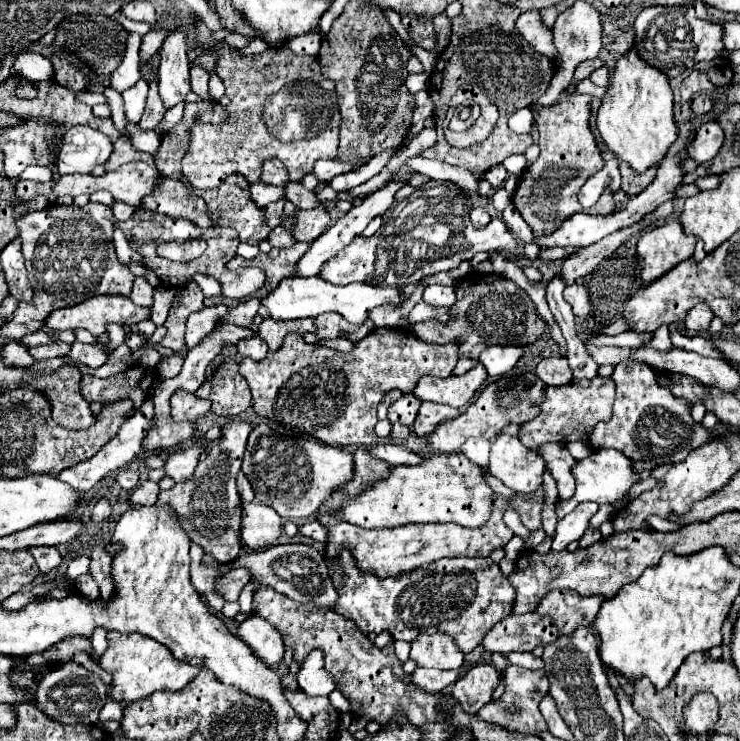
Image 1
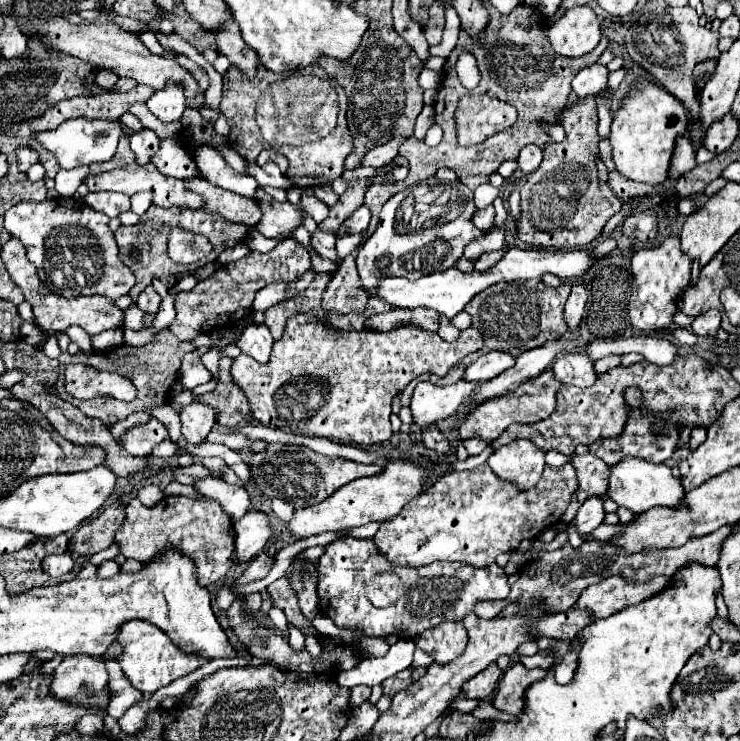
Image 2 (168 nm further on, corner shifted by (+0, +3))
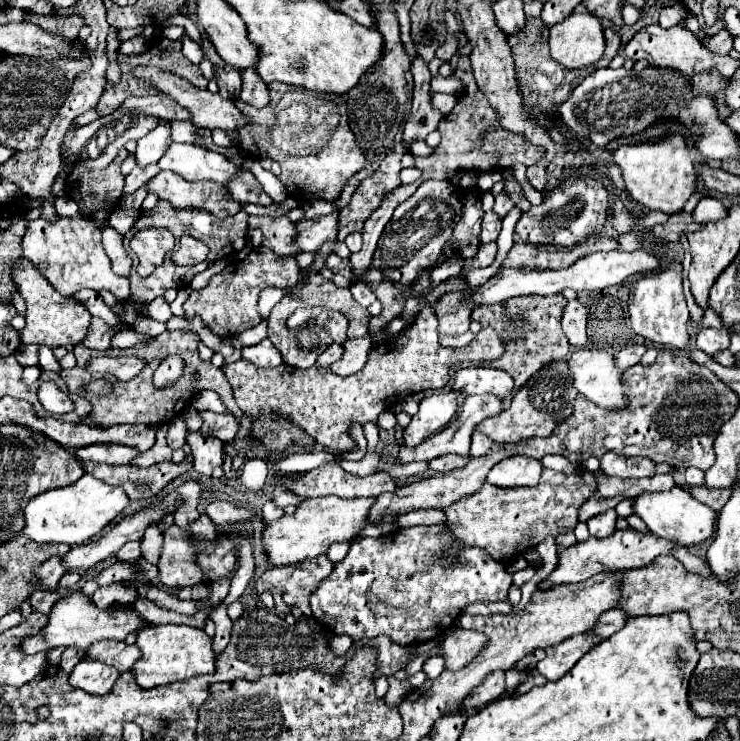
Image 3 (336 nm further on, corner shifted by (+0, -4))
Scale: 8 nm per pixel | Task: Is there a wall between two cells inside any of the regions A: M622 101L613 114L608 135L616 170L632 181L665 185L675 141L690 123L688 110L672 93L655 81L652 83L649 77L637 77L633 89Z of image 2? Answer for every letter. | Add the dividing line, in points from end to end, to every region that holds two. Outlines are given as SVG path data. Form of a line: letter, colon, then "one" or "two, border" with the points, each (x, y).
A: one

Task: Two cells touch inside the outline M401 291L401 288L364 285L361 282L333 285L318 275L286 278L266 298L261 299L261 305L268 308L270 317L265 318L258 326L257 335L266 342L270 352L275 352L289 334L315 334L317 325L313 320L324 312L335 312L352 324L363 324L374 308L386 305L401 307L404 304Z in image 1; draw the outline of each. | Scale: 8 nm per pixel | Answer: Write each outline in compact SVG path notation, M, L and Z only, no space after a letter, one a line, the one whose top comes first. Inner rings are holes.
M320 276L286 278L261 299L261 305L269 310L270 318L275 321L317 318L324 312L341 314L342 318L352 324L363 324L368 320L369 312L379 306L401 307L404 304L401 288L364 285L361 282L347 285L333 285Z
M265 318L258 326L258 334L266 342L270 352L275 352L283 343L286 336L292 333L307 334L317 332L317 325L313 318L296 320L275 321L273 318Z

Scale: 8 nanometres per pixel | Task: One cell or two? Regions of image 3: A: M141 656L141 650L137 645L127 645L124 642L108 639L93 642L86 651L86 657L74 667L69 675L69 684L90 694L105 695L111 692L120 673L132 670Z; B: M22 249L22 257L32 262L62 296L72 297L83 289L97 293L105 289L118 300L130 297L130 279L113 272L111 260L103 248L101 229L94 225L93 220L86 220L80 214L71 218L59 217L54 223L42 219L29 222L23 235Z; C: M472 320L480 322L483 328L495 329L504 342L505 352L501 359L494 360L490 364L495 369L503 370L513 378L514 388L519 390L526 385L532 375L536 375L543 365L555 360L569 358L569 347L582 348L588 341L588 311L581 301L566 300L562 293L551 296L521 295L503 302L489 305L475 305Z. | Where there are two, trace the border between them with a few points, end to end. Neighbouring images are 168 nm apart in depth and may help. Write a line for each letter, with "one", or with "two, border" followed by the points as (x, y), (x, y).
A: two, border (86, 657), (97, 659), (113, 666), (120, 672)
B: one
C: two, border (568, 301), (561, 314), (561, 329), (570, 345)

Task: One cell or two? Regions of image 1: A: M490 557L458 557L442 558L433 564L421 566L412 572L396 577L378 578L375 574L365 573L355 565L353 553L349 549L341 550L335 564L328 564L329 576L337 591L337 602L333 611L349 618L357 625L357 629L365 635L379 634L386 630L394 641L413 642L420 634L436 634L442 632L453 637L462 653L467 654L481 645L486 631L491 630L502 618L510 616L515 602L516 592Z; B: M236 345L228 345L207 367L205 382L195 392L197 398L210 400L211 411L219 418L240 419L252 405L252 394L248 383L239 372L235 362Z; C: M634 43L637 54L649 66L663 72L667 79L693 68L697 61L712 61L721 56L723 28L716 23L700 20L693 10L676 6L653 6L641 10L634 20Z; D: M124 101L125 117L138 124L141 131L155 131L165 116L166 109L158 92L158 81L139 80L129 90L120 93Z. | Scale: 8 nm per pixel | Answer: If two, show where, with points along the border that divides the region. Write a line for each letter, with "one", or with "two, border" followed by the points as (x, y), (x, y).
A: one
B: one
C: one
D: two, border (148, 84), (143, 111), (138, 123)

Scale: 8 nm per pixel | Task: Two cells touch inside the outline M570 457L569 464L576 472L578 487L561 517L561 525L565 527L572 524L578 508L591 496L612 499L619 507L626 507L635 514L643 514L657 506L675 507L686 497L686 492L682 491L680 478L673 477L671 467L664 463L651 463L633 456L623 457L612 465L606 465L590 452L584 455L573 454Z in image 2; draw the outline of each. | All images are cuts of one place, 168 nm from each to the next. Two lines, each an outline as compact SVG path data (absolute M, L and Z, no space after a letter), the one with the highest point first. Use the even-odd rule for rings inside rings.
M590 452L584 455L573 454L570 457L569 464L576 472L578 487L561 517L561 525L565 527L572 524L578 508L588 497L606 497L606 487L608 487L610 474L610 465L606 465L605 462Z
M636 456L623 457L610 465L606 497L635 514L643 514L657 506L678 506L686 497L686 492L682 491L680 478L673 477L671 472L671 467L664 463L651 463Z

